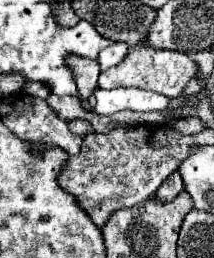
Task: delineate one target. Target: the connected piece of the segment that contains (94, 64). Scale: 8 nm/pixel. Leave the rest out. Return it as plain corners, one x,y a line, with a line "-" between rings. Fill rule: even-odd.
68,57
66,65
70,65
70,71
74,73
74,81
80,95
88,99
90,93
98,87
98,75
100,75
98,61
86,61
86,57

